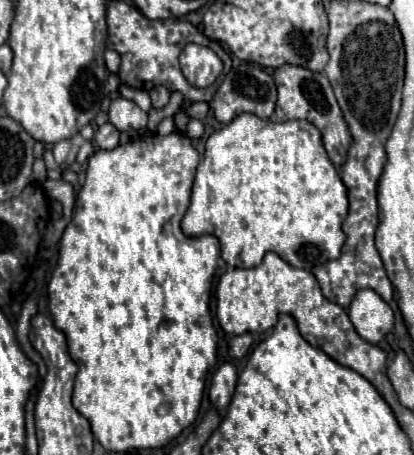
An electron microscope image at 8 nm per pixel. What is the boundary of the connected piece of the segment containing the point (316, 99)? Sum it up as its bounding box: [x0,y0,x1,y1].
[274,64,352,168]

